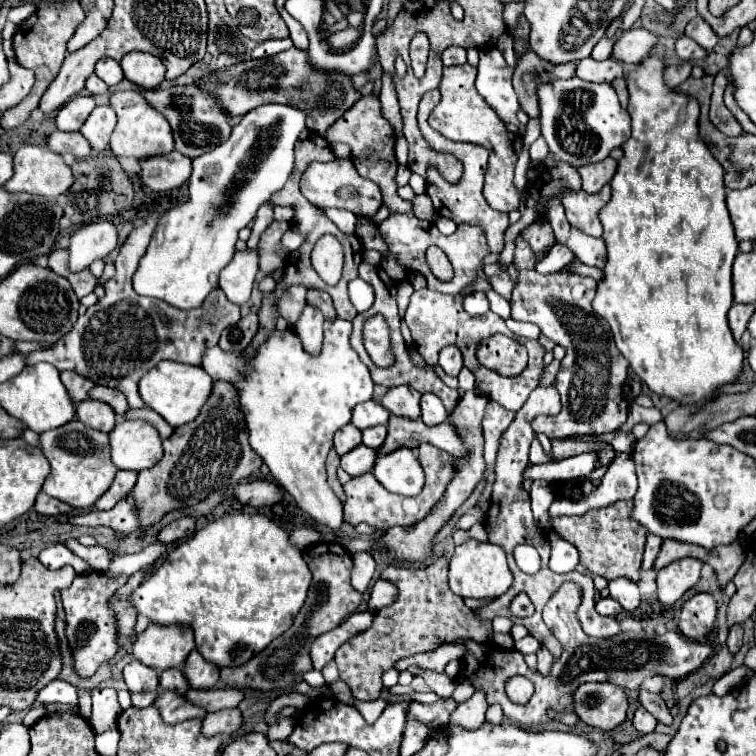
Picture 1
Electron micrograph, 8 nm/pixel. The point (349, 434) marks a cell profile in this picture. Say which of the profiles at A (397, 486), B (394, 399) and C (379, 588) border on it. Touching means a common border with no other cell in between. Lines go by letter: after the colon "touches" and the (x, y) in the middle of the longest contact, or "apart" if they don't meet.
A: apart
B: apart
C: apart

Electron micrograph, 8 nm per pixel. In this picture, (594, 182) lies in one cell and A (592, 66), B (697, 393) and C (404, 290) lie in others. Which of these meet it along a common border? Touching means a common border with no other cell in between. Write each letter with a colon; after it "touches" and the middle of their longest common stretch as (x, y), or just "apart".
A: apart
B: touches (614, 173)
C: apart

